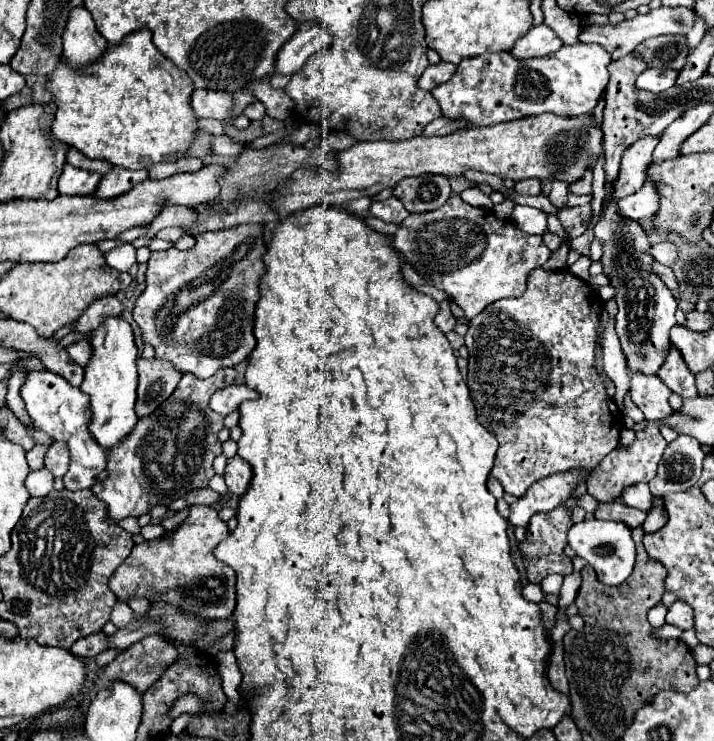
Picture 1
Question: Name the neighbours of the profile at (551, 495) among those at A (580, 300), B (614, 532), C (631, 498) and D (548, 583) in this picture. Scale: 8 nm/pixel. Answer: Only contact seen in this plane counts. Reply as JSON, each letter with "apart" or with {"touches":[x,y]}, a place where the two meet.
{"A":{"touches":[547,477]},"B":"apart","C":"apart","D":"apart"}

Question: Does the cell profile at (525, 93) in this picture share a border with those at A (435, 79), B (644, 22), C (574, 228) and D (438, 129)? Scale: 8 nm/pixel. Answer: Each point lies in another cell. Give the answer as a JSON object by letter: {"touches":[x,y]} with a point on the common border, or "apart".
{"A":{"touches":[448,80]},"B":{"touches":[601,46]},"C":"apart","D":{"touches":[456,118]}}

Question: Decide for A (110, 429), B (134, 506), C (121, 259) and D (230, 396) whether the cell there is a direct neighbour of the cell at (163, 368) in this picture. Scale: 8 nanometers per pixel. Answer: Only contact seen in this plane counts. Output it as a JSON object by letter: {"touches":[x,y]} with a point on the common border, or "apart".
{"A":{"touches":[136,389]},"B":{"touches":[165,399]},"C":"apart","D":"apart"}

